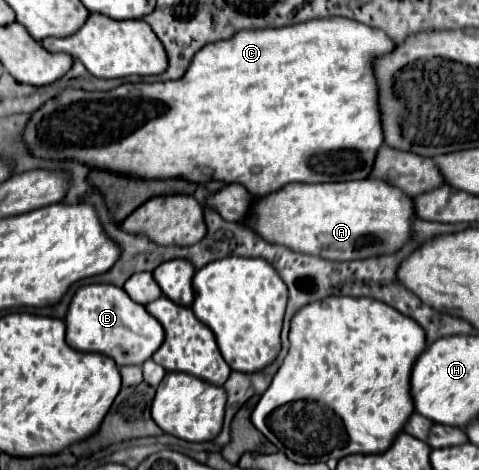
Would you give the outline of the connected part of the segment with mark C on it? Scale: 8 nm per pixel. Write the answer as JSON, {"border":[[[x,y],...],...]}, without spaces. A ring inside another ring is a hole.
{"border":[[[323,18],[323,20],[309,20],[293,26],[283,26],[283,28],[263,28],[263,30],[241,30],[237,36],[221,42],[213,42],[205,48],[201,48],[185,76],[181,80],[171,80],[171,82],[139,82],[139,84],[121,84],[113,90],[101,92],[101,90],[75,90],[67,88],[61,92],[61,96],[55,96],[53,100],[47,100],[37,108],[29,122],[25,124],[25,130],[21,134],[27,150],[35,158],[45,158],[45,160],[75,160],[79,164],[85,164],[87,168],[109,168],[109,172],[125,172],[127,176],[141,176],[145,180],[155,180],[161,176],[163,180],[169,180],[169,176],[185,176],[189,182],[195,184],[205,184],[211,180],[217,182],[237,182],[253,196],[265,196],[289,182],[343,182],[343,180],[361,180],[367,178],[377,150],[383,144],[383,132],[381,132],[381,114],[379,114],[379,104],[377,104],[377,82],[373,76],[373,60],[381,54],[387,54],[395,48],[393,40],[371,26],[365,26],[357,20],[349,18]]]}

